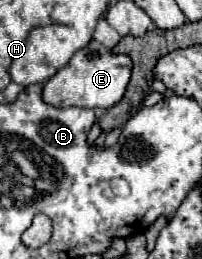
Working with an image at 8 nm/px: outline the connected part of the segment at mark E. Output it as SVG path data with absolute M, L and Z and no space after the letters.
M91 40L89 46L79 50L71 62L49 78L43 86L43 100L51 106L81 106L81 108L111 108L115 106L129 84L133 70L133 60L127 54L115 54L111 48L105 48L97 40Z

